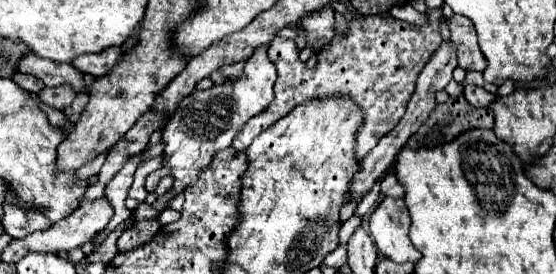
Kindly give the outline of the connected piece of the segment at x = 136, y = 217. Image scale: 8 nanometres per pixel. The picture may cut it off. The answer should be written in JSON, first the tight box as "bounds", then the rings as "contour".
{"bounds":[130,47,276,225],"contour":[[[260,47],[258,51],[254,51],[254,55],[246,61],[246,69],[244,75],[240,79],[236,79],[234,83],[224,83],[224,85],[214,85],[210,91],[194,91],[192,95],[188,95],[178,111],[170,117],[170,121],[164,125],[162,129],[162,141],[164,141],[164,153],[162,153],[162,165],[170,169],[170,177],[174,179],[174,185],[168,193],[164,193],[162,197],[158,197],[154,203],[146,203],[142,201],[134,211],[130,211],[130,219],[132,225],[138,225],[142,221],[152,221],[158,219],[160,211],[168,207],[168,203],[184,191],[186,185],[190,185],[192,181],[198,179],[200,171],[204,167],[208,167],[212,155],[220,149],[230,147],[232,139],[236,137],[236,133],[242,129],[242,125],[262,113],[274,99],[274,81],[276,81],[276,67],[270,63],[268,55],[266,55],[266,47]]]}

